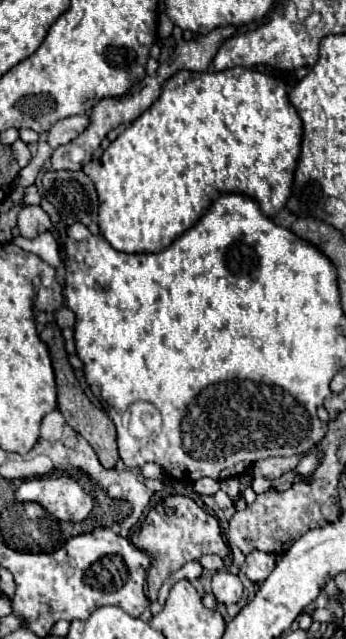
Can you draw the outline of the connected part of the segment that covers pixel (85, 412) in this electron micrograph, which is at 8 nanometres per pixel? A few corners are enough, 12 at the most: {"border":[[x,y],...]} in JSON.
{"border":[[60,328],[40,334],[50,350],[58,410],[106,468],[120,460],[116,428],[74,378]]}

